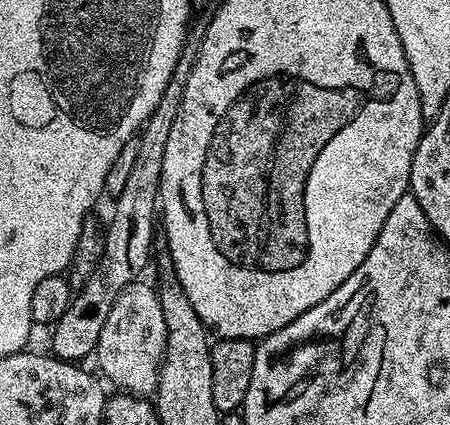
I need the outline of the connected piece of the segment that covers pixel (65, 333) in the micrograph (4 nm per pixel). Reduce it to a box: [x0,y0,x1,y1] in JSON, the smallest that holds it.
[52,37,199,363]

